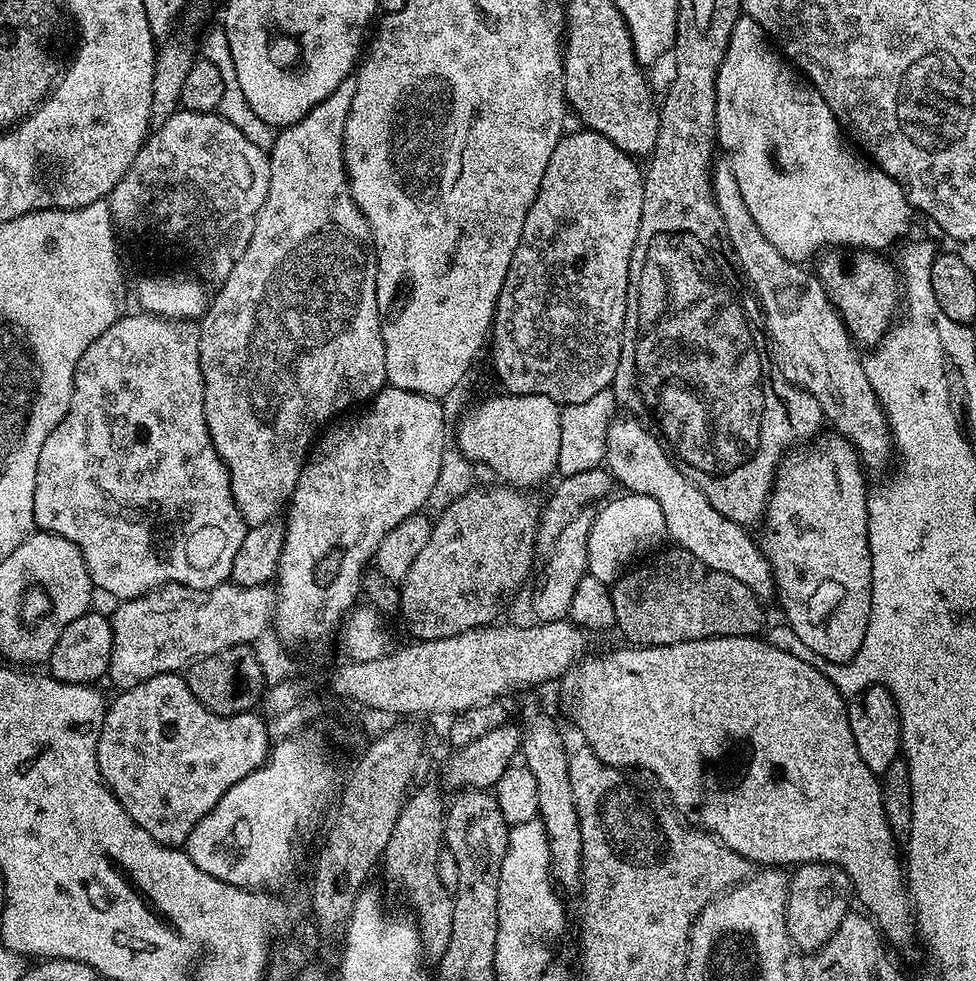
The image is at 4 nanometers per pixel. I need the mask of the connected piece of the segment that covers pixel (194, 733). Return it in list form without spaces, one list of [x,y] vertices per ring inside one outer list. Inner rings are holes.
[[[167,672],[166,674],[158,674],[154,678],[150,678],[146,682],[142,682],[133,688],[123,689],[120,696],[111,697],[110,703],[107,705],[104,713],[104,725],[100,731],[98,738],[98,746],[96,747],[96,757],[98,758],[98,766],[100,773],[104,779],[104,783],[116,796],[117,802],[126,810],[126,814],[130,814],[130,818],[138,826],[142,826],[142,830],[146,830],[146,834],[150,834],[150,838],[154,838],[160,844],[169,846],[187,845],[188,835],[194,830],[194,826],[200,824],[206,814],[210,814],[210,810],[214,810],[216,803],[222,798],[222,794],[226,794],[226,790],[230,790],[230,786],[234,786],[238,782],[242,782],[242,778],[249,776],[256,768],[261,768],[265,760],[268,758],[270,751],[270,743],[268,744],[268,728],[265,717],[257,714],[255,711],[239,713],[237,716],[219,716],[212,713],[202,704],[198,702],[198,698],[190,692],[185,677],[175,672]],[[187,792],[192,792],[192,801],[183,800],[180,796],[184,796]]]

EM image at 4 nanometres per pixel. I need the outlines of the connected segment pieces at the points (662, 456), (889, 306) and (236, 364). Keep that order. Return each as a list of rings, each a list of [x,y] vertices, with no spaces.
[[[631,415],[613,417],[607,428],[605,465],[612,478],[627,491],[638,496],[654,498],[666,521],[667,539],[675,547],[684,548],[698,562],[706,562],[730,578],[738,578],[754,595],[767,598],[773,595],[774,581],[768,559],[760,551],[759,543],[748,537],[749,529],[723,516],[707,501],[706,495],[686,476],[678,463],[672,465],[661,441]]]
[[[837,246],[825,251],[819,257],[820,265],[814,268],[833,307],[848,327],[849,336],[857,345],[872,346],[881,340],[892,327],[902,304],[902,277],[897,265],[880,256],[883,255],[876,250]]]
[[[349,78],[342,82],[342,86],[338,86],[338,90],[334,90],[334,94],[330,94],[330,98],[326,98],[322,102],[318,102],[318,106],[314,106],[314,110],[310,110],[310,114],[306,114],[298,122],[281,127],[276,133],[276,141],[273,142],[270,155],[268,157],[268,165],[270,166],[270,190],[266,194],[266,202],[262,202],[262,210],[258,210],[256,221],[254,222],[254,230],[250,234],[250,242],[246,246],[246,250],[242,254],[242,258],[238,258],[238,262],[234,262],[234,270],[230,270],[230,274],[219,285],[220,288],[216,292],[216,297],[211,297],[210,303],[205,307],[204,315],[199,317],[198,327],[200,330],[200,341],[198,342],[198,354],[200,355],[200,365],[202,366],[202,382],[204,383],[204,413],[206,414],[206,426],[208,433],[212,436],[214,442],[214,450],[218,450],[218,454],[222,458],[222,462],[226,466],[226,470],[230,476],[230,490],[234,502],[240,511],[240,517],[244,520],[248,528],[258,526],[267,520],[275,520],[285,511],[286,505],[292,499],[294,494],[294,486],[298,482],[300,472],[304,469],[306,461],[310,456],[310,449],[313,447],[314,441],[318,436],[318,429],[321,426],[327,425],[335,412],[347,413],[348,407],[351,404],[363,405],[365,402],[371,401],[372,397],[377,392],[381,391],[386,384],[386,346],[382,342],[382,309],[378,298],[376,297],[376,253],[372,247],[372,231],[366,222],[366,218],[362,214],[362,210],[358,210],[358,206],[352,201],[352,192],[348,189],[348,173],[344,170],[344,127],[346,126],[346,118],[350,114],[350,102],[354,102],[354,90],[356,89],[355,79]]]

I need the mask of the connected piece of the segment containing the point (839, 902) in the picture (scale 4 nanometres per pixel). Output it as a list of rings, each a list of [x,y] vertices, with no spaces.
[[[801,864],[791,873],[786,902],[786,926],[794,946],[801,953],[817,952],[842,926],[842,918],[850,911],[854,893],[846,873],[833,864]]]

